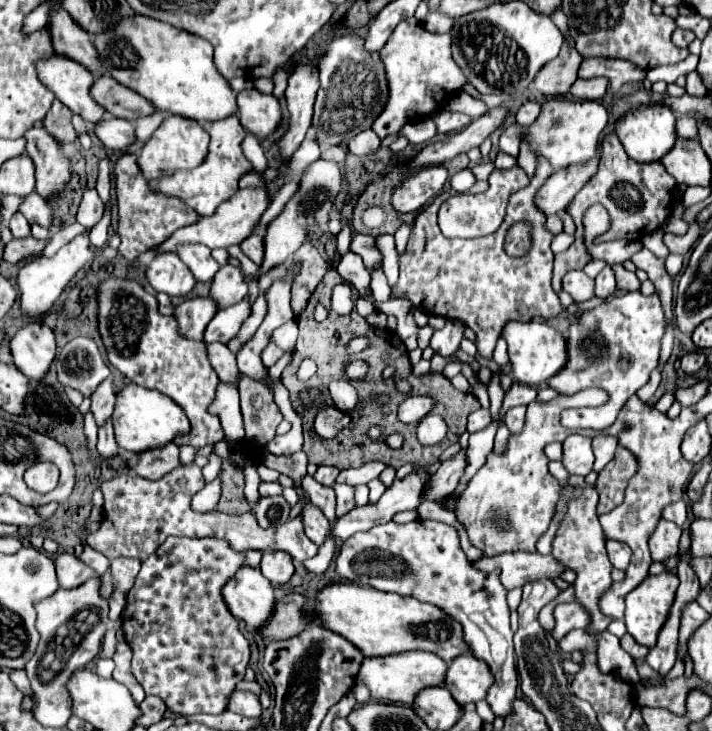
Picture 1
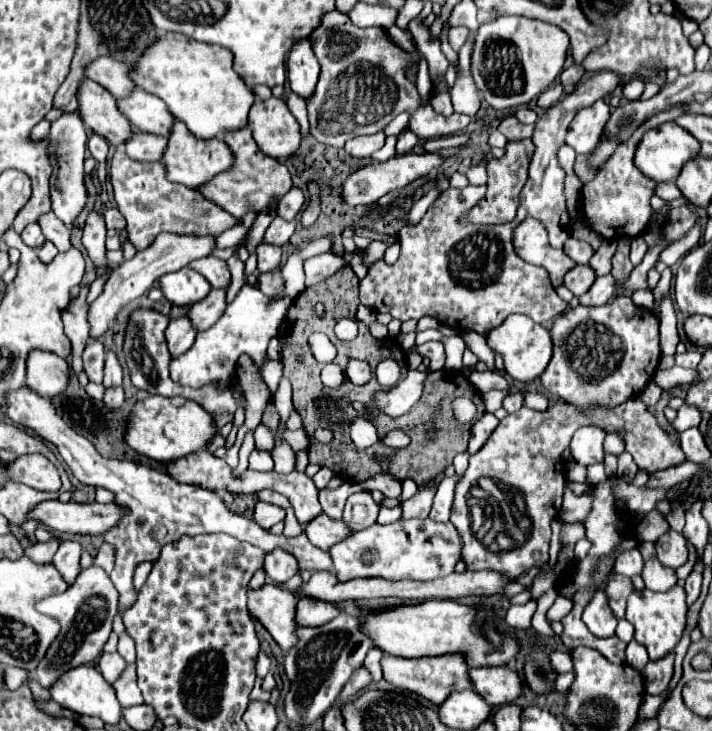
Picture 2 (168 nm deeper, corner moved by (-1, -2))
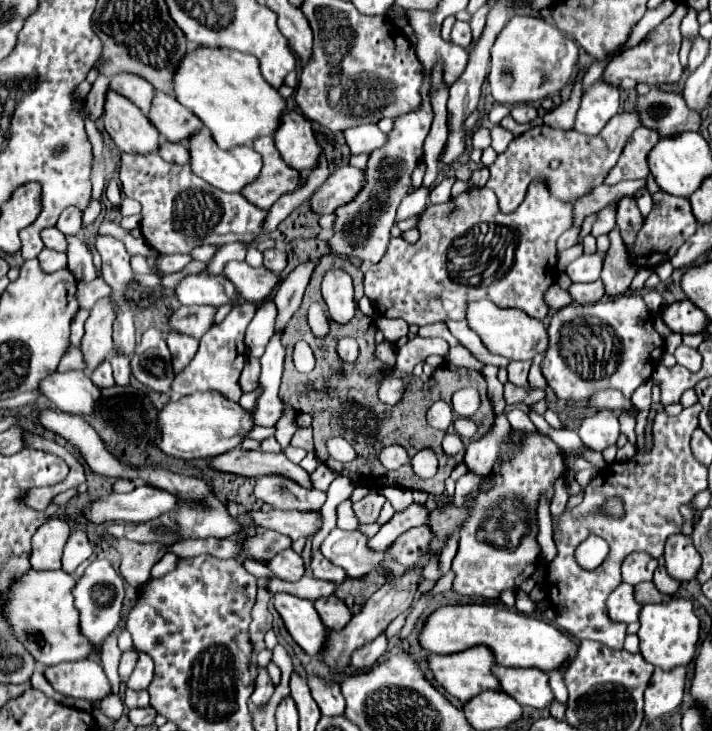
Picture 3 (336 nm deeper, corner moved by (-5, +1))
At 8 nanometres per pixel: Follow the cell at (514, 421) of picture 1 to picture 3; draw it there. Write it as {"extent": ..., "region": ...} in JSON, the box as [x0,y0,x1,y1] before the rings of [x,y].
{"extent":[508,362,530,390],"region":[[[510,362],[508,364],[508,380],[520,388],[530,390],[528,370],[530,370],[530,362]]]}

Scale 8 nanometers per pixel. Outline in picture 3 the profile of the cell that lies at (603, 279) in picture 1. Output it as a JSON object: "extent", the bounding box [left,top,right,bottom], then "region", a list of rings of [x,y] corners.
{"extent":[568,280,606,304],"region":[[[596,280],[596,282],[590,282],[590,284],[572,284],[568,292],[572,294],[574,302],[578,302],[578,304],[600,302],[606,296],[602,280]]]}

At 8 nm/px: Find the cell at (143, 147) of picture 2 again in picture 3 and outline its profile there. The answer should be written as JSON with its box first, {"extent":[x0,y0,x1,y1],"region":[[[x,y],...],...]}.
{"extent":[158,140,190,164],"region":[[[166,140],[160,142],[158,156],[168,162],[178,162],[178,164],[186,164],[190,158],[186,156],[186,146],[182,142],[166,142]]]}

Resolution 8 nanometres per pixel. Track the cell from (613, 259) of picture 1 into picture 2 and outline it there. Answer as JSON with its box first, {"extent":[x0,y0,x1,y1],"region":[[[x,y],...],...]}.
{"extent":[564,237,594,263],"region":[[[570,237],[570,239],[564,243],[564,253],[566,253],[570,259],[574,259],[576,263],[588,263],[594,251],[592,251],[592,247],[590,247],[588,243]]]}

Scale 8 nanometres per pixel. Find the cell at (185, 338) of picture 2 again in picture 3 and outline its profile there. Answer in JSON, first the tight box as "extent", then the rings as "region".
{"extent":[168,330,198,372],"region":[[[172,330],[168,334],[168,348],[172,352],[172,362],[174,362],[176,372],[180,372],[198,352],[198,340],[194,336],[186,336]]]}

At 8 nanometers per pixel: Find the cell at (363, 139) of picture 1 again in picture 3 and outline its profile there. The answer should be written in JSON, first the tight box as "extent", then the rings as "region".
{"extent":[344,124,388,154],"region":[[[362,124],[362,126],[350,128],[344,132],[344,136],[352,154],[364,154],[364,152],[370,154],[374,148],[380,148],[388,140],[388,136],[380,132],[376,124]]]}

